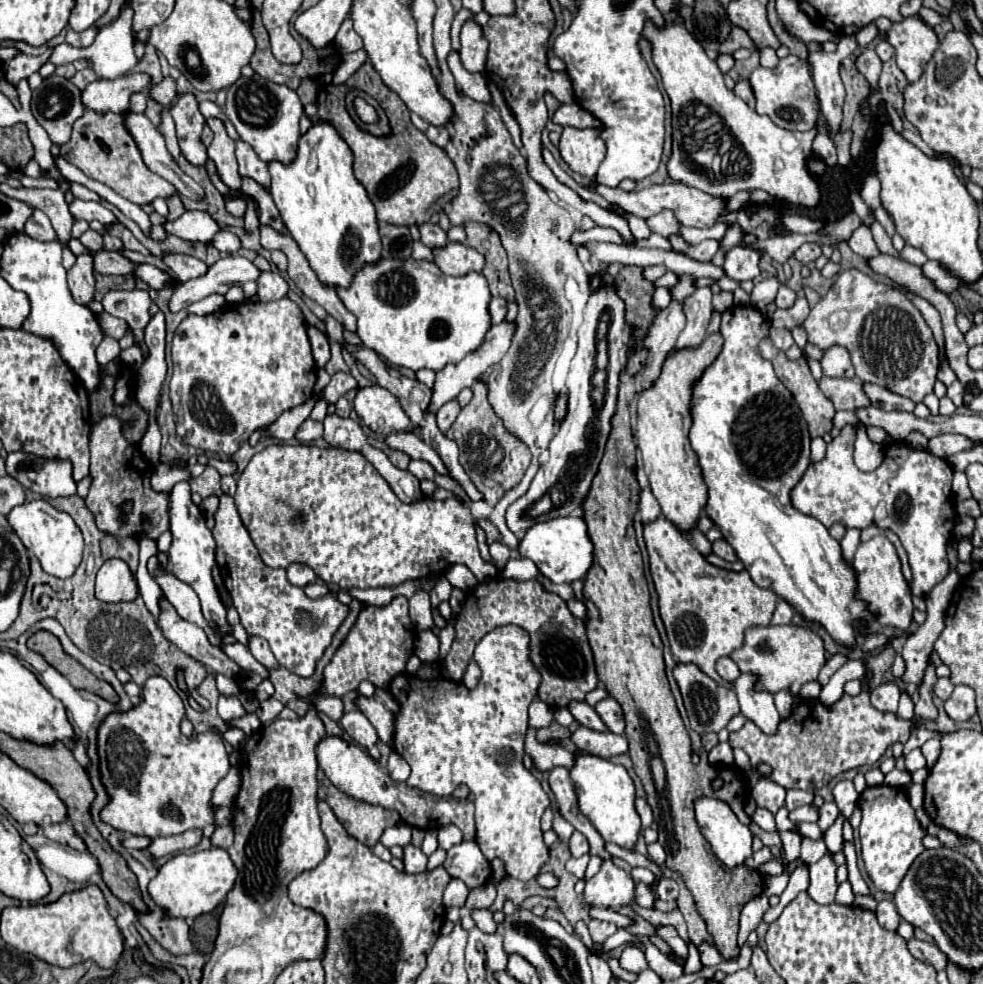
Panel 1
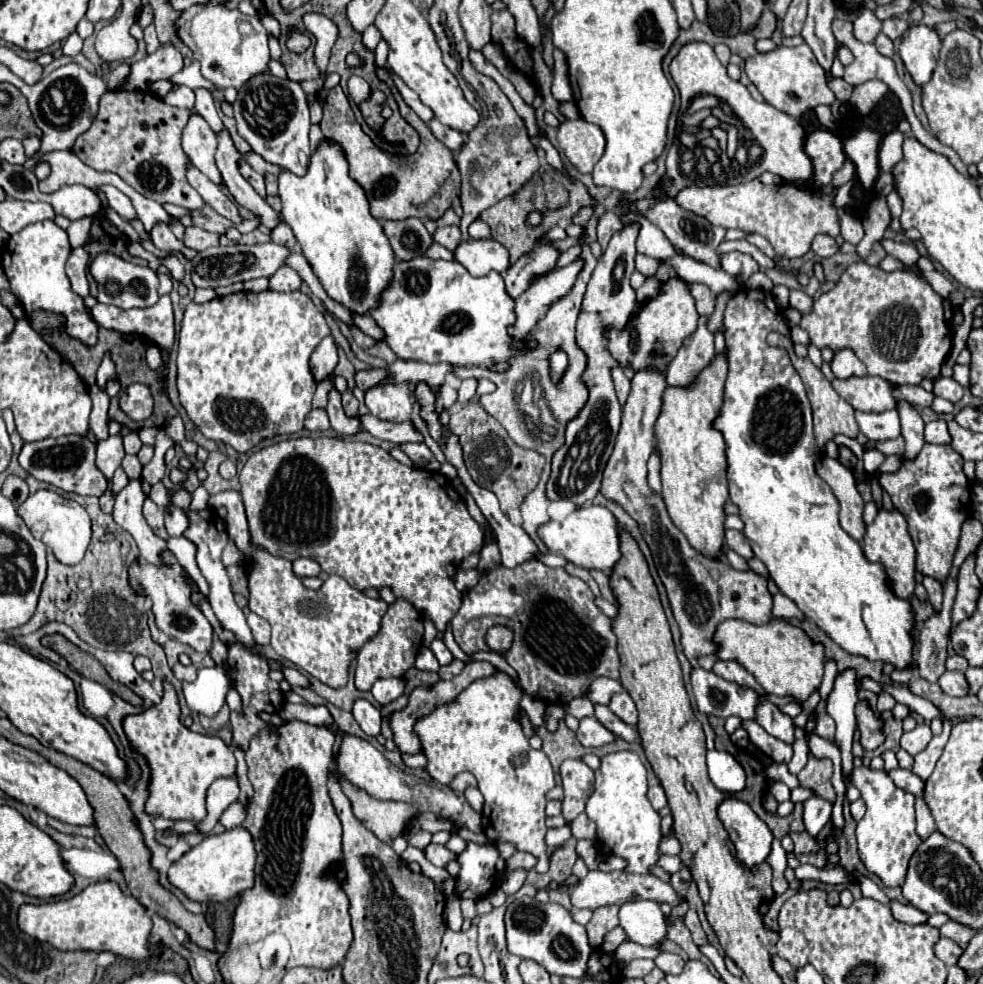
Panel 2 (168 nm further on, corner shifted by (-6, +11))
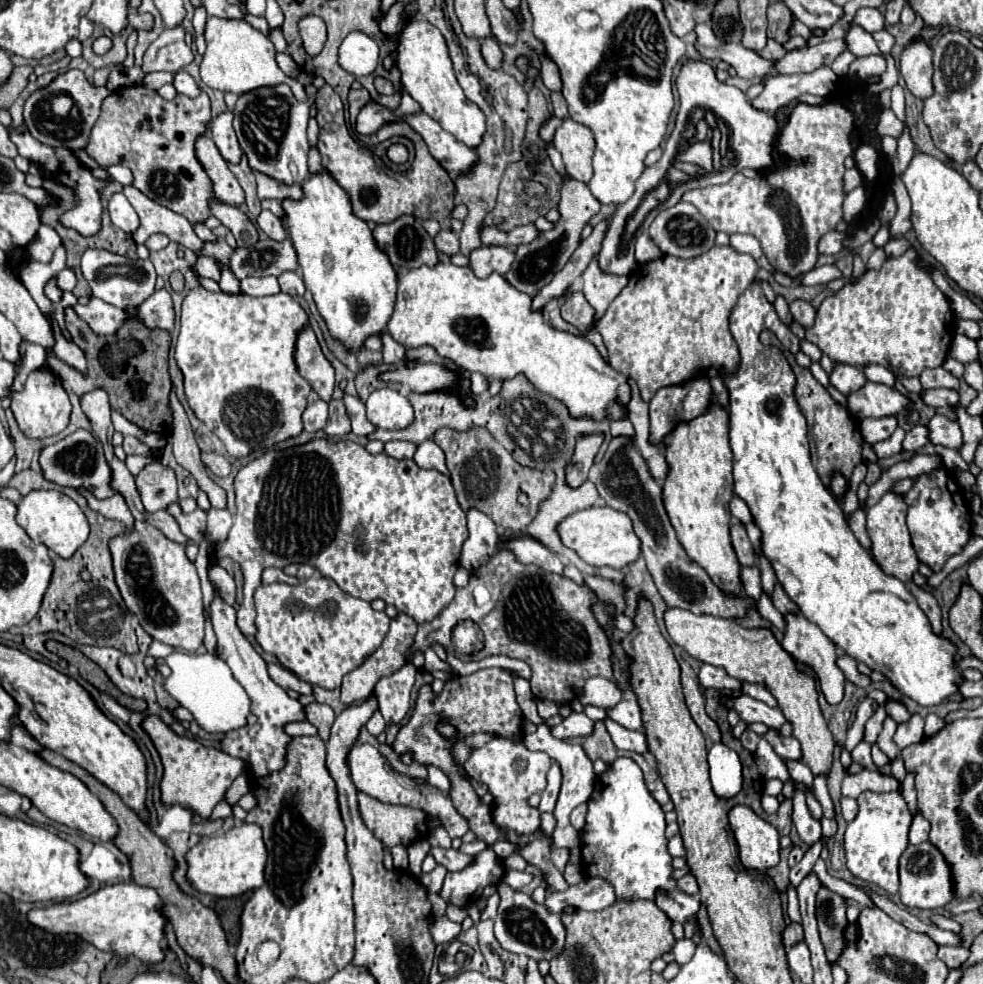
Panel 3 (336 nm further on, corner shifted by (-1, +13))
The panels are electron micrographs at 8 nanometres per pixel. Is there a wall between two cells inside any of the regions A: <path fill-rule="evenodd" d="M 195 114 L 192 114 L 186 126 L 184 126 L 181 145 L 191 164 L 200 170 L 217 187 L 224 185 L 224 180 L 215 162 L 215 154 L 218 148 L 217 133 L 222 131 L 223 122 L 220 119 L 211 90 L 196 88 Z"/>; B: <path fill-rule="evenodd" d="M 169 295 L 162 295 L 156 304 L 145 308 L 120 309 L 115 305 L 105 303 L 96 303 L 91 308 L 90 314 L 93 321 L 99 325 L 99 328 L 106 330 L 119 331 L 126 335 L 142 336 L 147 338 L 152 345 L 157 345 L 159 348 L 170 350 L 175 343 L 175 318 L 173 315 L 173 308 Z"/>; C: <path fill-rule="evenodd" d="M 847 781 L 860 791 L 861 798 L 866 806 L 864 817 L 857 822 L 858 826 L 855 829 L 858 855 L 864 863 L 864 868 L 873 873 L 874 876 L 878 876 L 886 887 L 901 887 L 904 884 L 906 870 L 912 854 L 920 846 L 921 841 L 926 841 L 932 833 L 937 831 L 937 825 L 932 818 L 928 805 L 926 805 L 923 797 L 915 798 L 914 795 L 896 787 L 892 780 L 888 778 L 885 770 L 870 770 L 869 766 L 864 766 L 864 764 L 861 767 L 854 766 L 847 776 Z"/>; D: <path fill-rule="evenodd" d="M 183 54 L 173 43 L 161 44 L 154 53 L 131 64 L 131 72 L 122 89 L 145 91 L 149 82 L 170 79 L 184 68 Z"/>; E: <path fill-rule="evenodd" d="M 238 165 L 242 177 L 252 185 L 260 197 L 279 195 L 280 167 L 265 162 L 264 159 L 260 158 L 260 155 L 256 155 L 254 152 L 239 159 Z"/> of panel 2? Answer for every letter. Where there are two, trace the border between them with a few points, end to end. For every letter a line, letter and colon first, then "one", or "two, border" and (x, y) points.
A: two, border (196, 113), (200, 115), (216, 134)
B: one
C: two, border (915, 798), (914, 830), (921, 840)
D: one
E: two, border (243, 157), (263, 178), (264, 190), (267, 194)

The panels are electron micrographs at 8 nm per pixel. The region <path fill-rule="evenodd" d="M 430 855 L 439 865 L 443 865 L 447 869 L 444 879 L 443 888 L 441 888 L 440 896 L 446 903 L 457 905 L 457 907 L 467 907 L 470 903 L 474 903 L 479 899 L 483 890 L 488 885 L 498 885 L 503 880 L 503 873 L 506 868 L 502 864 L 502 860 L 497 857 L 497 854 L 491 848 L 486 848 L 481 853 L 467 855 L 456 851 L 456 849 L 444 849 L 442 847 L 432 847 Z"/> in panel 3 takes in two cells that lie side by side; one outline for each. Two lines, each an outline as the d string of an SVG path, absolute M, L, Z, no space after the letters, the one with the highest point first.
M432 847L430 850L430 855L433 855L433 859L439 865L443 865L447 872L457 872L461 869L466 868L466 865L474 860L474 856L461 853L461 851L456 851L456 849L449 848L444 849L442 847Z
M491 848L474 855L466 868L447 872L440 896L446 903L467 907L479 899L488 885L498 885L503 880L506 868Z

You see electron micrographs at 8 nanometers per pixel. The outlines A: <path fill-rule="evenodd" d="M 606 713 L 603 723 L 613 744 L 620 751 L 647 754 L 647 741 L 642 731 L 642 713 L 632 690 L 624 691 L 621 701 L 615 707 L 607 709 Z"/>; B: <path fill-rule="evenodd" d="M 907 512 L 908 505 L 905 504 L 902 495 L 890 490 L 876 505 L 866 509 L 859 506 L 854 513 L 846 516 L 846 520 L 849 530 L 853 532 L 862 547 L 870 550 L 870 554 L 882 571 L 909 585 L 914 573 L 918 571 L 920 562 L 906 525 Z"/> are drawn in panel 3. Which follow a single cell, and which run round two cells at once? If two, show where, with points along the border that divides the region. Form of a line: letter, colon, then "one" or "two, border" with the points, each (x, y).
A: two, border (607, 717), (626, 728), (641, 731)
B: two, border (865, 509), (865, 529), (870, 541), (870, 549)

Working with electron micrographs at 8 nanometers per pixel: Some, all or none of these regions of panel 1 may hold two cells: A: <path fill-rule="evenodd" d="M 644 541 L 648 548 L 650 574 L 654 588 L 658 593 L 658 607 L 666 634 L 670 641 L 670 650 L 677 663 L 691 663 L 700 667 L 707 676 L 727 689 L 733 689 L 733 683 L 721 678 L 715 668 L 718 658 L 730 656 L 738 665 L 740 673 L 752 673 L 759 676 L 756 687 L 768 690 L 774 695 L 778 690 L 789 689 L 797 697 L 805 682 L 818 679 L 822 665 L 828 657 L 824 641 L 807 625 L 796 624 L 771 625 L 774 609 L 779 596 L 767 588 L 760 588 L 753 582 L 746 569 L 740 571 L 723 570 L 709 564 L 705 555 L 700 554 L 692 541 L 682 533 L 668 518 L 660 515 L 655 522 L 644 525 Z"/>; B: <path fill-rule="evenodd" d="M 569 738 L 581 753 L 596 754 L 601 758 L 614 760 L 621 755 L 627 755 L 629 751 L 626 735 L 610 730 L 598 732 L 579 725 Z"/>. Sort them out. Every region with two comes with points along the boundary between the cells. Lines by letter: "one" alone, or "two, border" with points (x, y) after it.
A: two, border (770, 625), (760, 624), (750, 627), (744, 634), (741, 646), (729, 655)
B: one

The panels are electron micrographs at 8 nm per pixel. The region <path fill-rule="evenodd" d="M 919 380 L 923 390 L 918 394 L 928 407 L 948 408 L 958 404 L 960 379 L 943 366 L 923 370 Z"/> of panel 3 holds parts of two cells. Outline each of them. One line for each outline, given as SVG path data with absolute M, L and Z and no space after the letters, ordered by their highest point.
M943 366L923 370L919 380L923 389L947 388L954 391L960 389L960 379L951 375Z
M923 389L918 394L925 405L933 408L953 407L959 402L958 391L954 391L953 389Z

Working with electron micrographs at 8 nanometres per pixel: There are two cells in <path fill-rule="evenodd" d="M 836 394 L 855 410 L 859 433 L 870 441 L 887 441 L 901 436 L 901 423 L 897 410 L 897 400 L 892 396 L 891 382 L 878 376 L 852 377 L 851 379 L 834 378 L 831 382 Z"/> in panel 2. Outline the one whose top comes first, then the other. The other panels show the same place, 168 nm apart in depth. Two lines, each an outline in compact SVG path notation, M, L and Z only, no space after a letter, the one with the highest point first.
M878 376L834 378L831 382L836 394L857 411L882 413L897 408L892 396L891 382Z
M897 408L882 413L855 412L859 433L870 441L887 441L901 436L901 423Z

